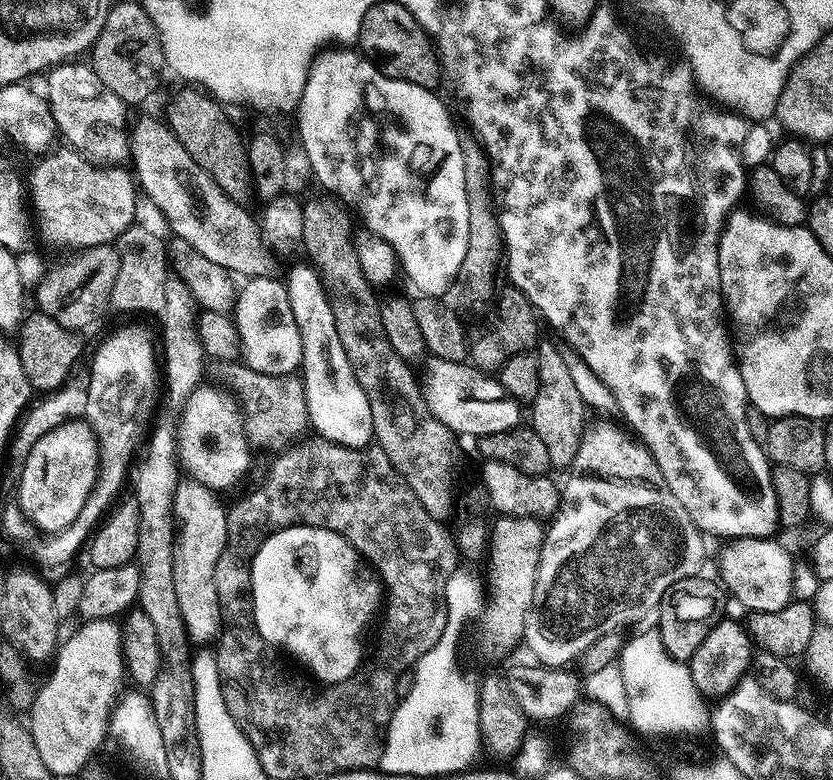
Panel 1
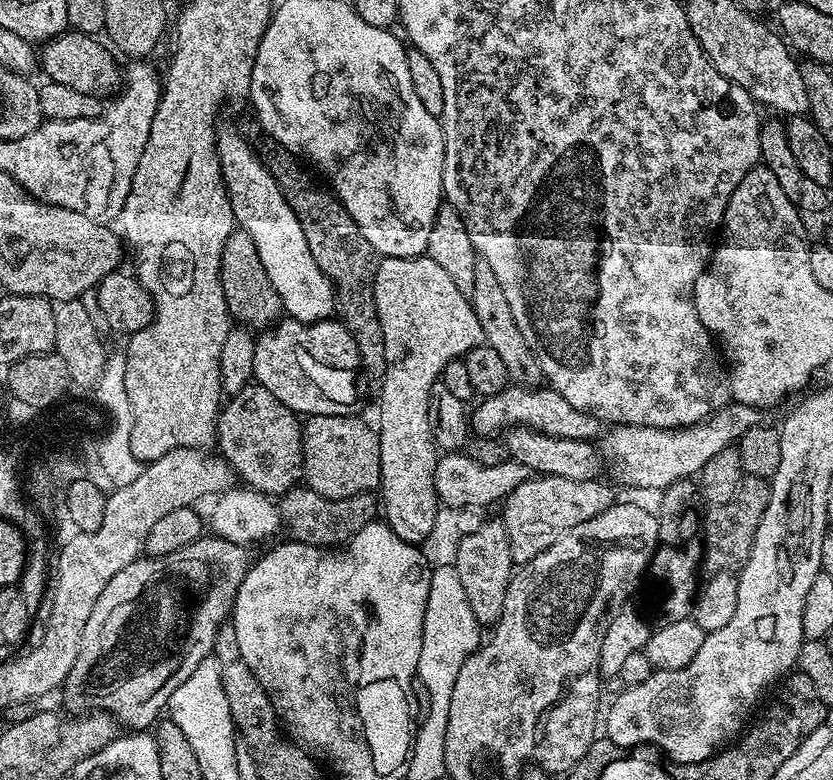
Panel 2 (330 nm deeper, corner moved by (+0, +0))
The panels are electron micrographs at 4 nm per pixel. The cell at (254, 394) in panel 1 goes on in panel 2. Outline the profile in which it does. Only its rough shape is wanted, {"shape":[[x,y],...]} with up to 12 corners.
{"shape":[[355,414],[302,424],[307,487],[380,487],[380,437]]}

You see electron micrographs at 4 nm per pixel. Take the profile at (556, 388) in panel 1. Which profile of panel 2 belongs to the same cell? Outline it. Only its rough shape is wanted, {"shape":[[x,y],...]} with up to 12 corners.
{"shape":[[477,259],[474,314],[511,379],[539,388],[544,371],[514,322],[490,262]]}

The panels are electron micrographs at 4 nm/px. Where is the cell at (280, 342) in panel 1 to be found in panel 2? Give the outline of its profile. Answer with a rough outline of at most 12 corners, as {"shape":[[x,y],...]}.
{"shape":[[343,323],[259,333],[255,383],[301,417],[346,416],[360,351]]}

